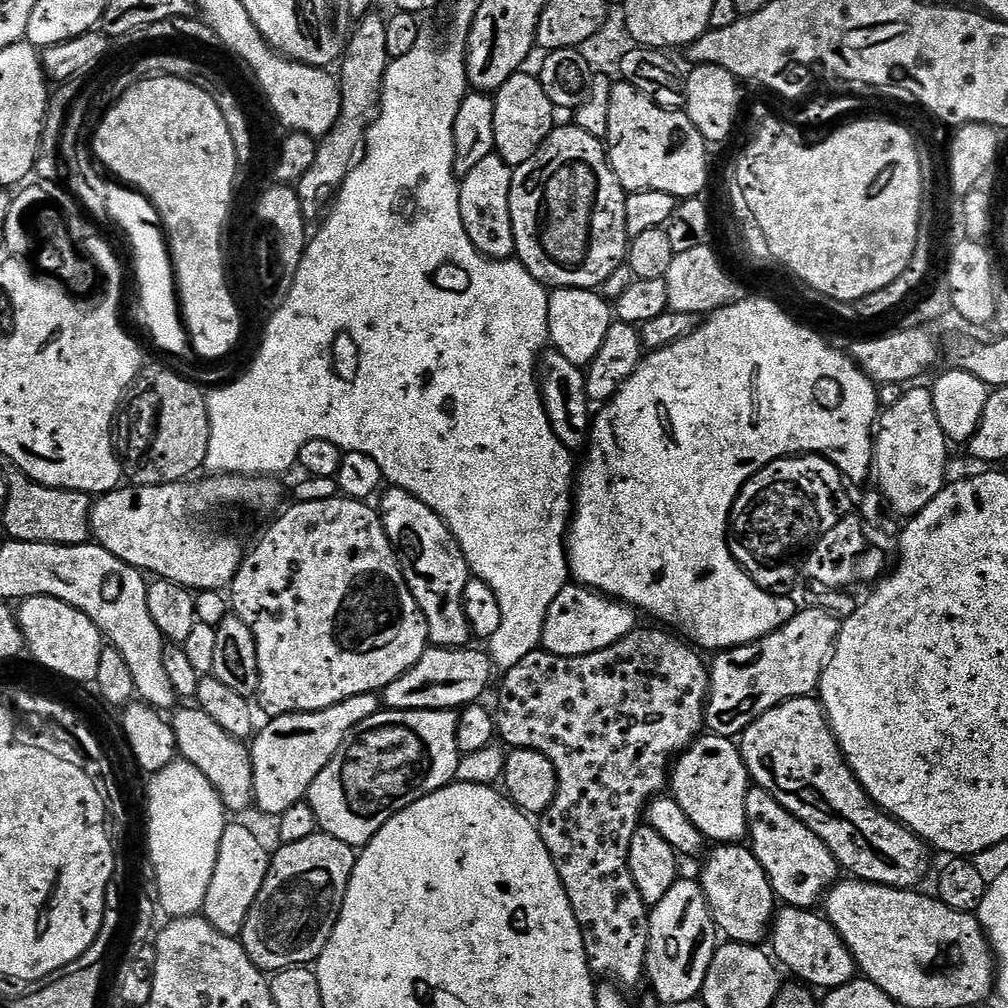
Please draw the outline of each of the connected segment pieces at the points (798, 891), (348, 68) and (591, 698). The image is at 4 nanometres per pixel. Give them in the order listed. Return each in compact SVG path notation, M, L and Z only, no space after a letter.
M749 787L746 814L750 847L758 862L762 862L777 897L789 908L815 909L825 899L828 889L837 883L836 856L818 834L811 832L796 815L782 807L765 788Z
M378 12L368 13L359 19L348 41L345 57L338 70L339 117L331 131L319 141L313 165L295 185L302 204L303 217L307 223L312 224L315 223L314 220L321 219L328 204L325 200L333 197L334 189L340 187L348 176L355 161L354 156L356 154L357 157L361 151L368 129L373 125L376 113L379 111L385 72L390 63L386 50L386 24L387 21L383 15L378 15Z
M644 626L637 627L636 631L626 634L626 638L622 638L618 642L614 642L614 646L606 646L606 650L598 650L594 654L586 654L585 656L559 656L558 654L550 654L543 650L537 650L526 654L526 658L522 658L522 662L518 662L518 666L507 669L503 673L504 681L500 684L500 697L496 700L494 705L494 717L496 723L496 731L499 739L504 739L505 745L511 746L513 749L519 748L533 748L535 751L540 751L553 763L554 770L557 772L557 792L553 799L553 804L543 812L539 817L538 827L540 830L540 837L546 846L546 850L550 854L550 858L554 862L554 866L558 870L558 878L562 878L562 886L566 890L566 894L570 898L570 906L574 910L574 914L578 918L578 926L584 935L584 945L586 946L586 958L590 970L597 976L609 976L609 981L615 982L621 989L629 990L628 988L636 988L646 976L646 969L648 966L648 918L650 915L650 906L642 898L642 894L638 890L638 886L634 882L634 874L630 870L630 842L634 842L634 834L642 827L642 817L645 815L646 809L657 796L661 795L669 787L670 784L670 769L673 767L674 761L680 753L684 752L690 745L696 743L698 737L705 731L706 728L706 709L708 707L708 690L710 687L710 668L704 660L699 651L691 643L685 642L679 635L673 634L671 631L665 630L660 626L652 626L656 628L644 628Z

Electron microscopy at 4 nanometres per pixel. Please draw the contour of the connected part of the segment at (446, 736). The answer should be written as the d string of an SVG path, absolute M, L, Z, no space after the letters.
M381 710L363 720L310 786L306 802L314 810L317 825L359 850L394 814L453 783L462 755L457 719L452 710Z

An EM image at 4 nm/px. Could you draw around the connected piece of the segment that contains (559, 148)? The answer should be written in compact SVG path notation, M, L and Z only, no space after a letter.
M557 126L542 142L530 162L512 173L510 218L514 226L515 259L535 280L552 288L599 289L625 263L630 237L626 230L628 193L618 182L608 161L605 141L575 126Z

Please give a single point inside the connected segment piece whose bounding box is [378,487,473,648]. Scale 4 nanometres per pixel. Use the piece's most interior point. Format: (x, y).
(435, 569)

